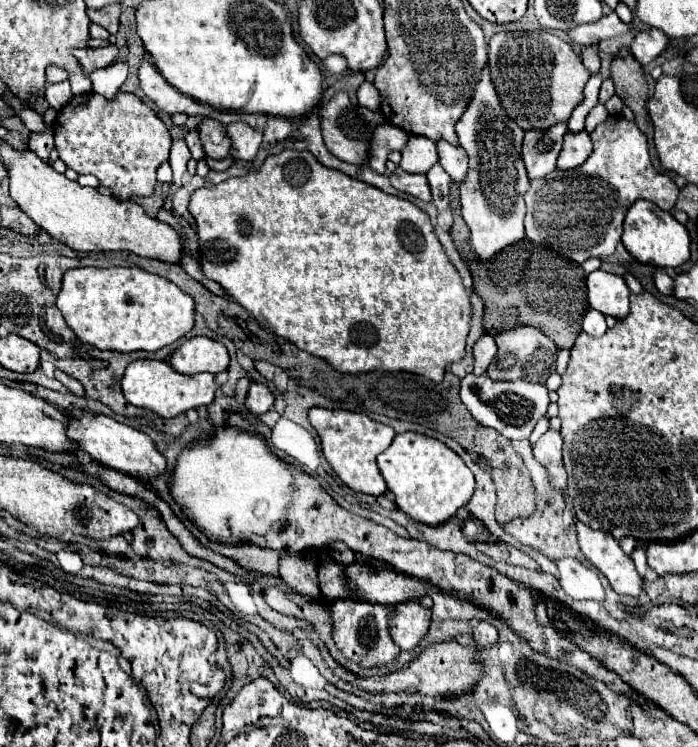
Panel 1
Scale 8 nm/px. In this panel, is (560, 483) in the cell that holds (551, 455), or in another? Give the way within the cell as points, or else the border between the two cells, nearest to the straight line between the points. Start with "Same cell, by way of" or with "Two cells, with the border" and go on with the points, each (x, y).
Same cell, by way of (554, 469)

